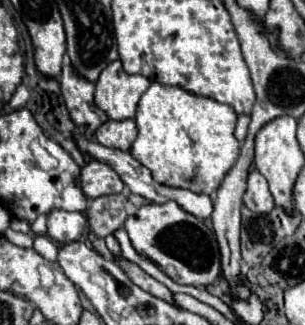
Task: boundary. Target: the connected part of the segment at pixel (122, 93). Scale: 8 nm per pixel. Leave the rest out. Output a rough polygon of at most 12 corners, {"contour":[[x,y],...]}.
{"contour":[[113,61],[95,83],[109,119],[133,119],[151,81]]}

